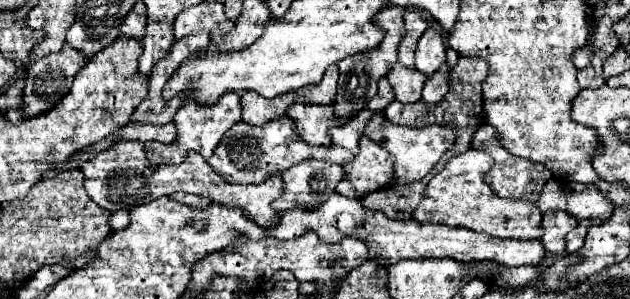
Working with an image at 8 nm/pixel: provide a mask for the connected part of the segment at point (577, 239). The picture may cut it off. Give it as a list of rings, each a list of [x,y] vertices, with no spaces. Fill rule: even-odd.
[[[585,219],[585,221],[579,221],[579,225],[577,227],[573,227],[573,231],[569,231],[569,235],[565,237],[565,241],[567,241],[567,251],[569,253],[573,253],[573,251],[579,251],[581,247],[583,247],[583,239],[585,239],[585,235],[587,235],[587,229],[589,229],[589,225],[599,225],[601,221],[599,219]]]

